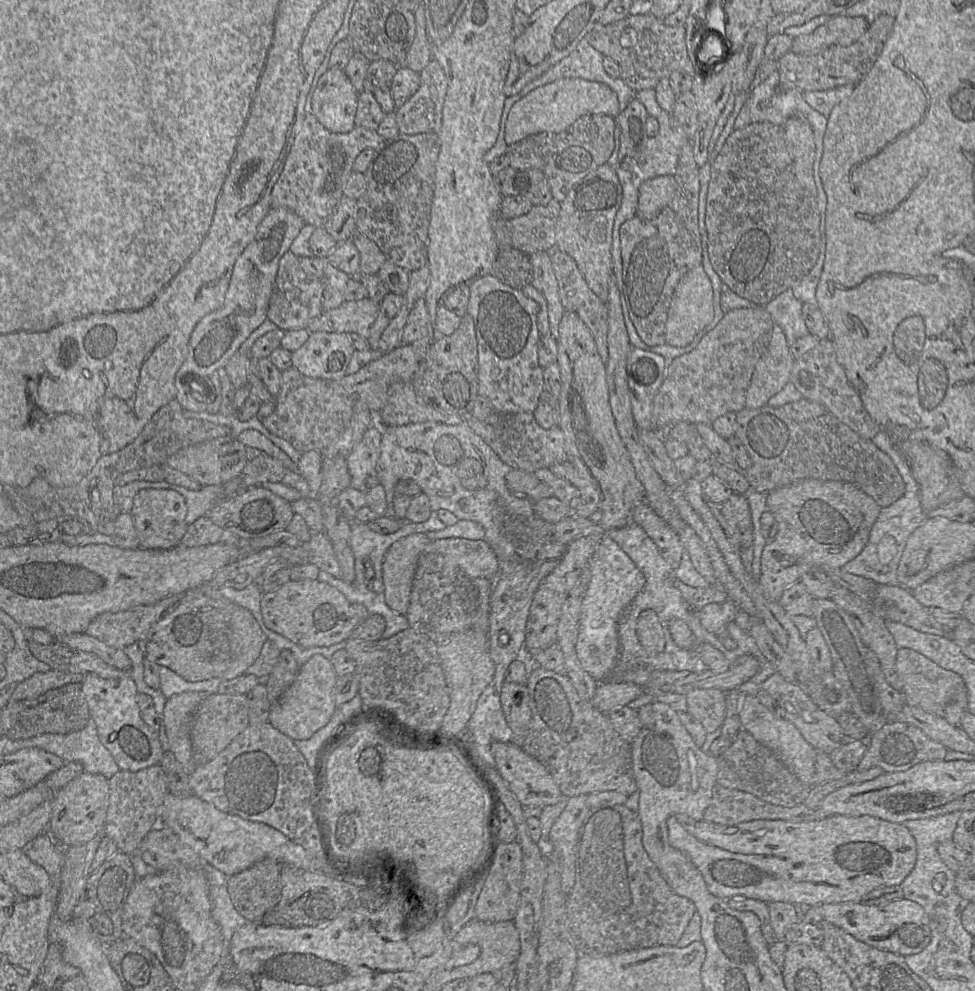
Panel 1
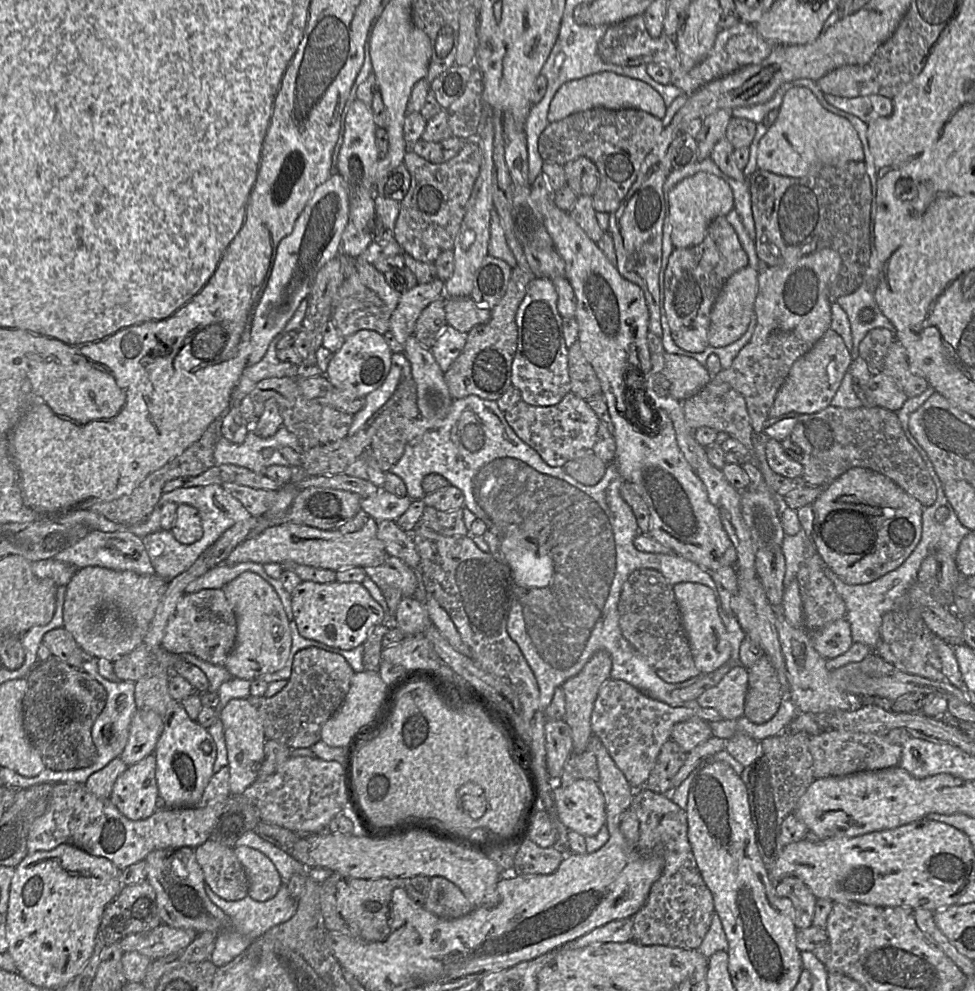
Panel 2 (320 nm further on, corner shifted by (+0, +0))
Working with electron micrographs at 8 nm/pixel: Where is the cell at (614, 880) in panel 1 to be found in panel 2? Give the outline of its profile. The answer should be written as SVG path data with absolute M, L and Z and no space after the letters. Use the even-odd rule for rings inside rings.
M642 788L635 792L629 810L634 811L639 820L639 838L632 849L642 856L659 855L664 862L662 873L652 885L645 904L631 917L631 941L698 950L715 909L712 893L702 878L687 838L685 809L664 794Z

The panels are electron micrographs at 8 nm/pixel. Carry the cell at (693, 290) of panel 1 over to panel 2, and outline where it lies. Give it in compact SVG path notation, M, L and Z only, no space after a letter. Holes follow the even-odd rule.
M745 267L734 273L724 284L710 315L708 341L711 347L724 347L741 338L754 316L754 304L758 294L759 272Z

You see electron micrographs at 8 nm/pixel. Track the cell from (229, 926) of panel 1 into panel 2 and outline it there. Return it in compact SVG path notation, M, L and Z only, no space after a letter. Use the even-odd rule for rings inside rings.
M206 884L205 892L209 899L229 916L233 927L230 931L218 934L214 951L209 959L217 967L225 966L233 961L266 931L290 920L298 907L298 900L289 895L286 885L282 885L273 898L264 902L253 900L248 896L238 901L228 901L215 894Z

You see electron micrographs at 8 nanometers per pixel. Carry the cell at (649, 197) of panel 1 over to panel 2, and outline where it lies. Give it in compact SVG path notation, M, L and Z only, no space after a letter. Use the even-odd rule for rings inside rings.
M697 172L682 179L667 192L667 206L674 247L689 248L704 240L713 219L718 216L725 217L734 209L734 196L729 185L721 178L706 172Z

